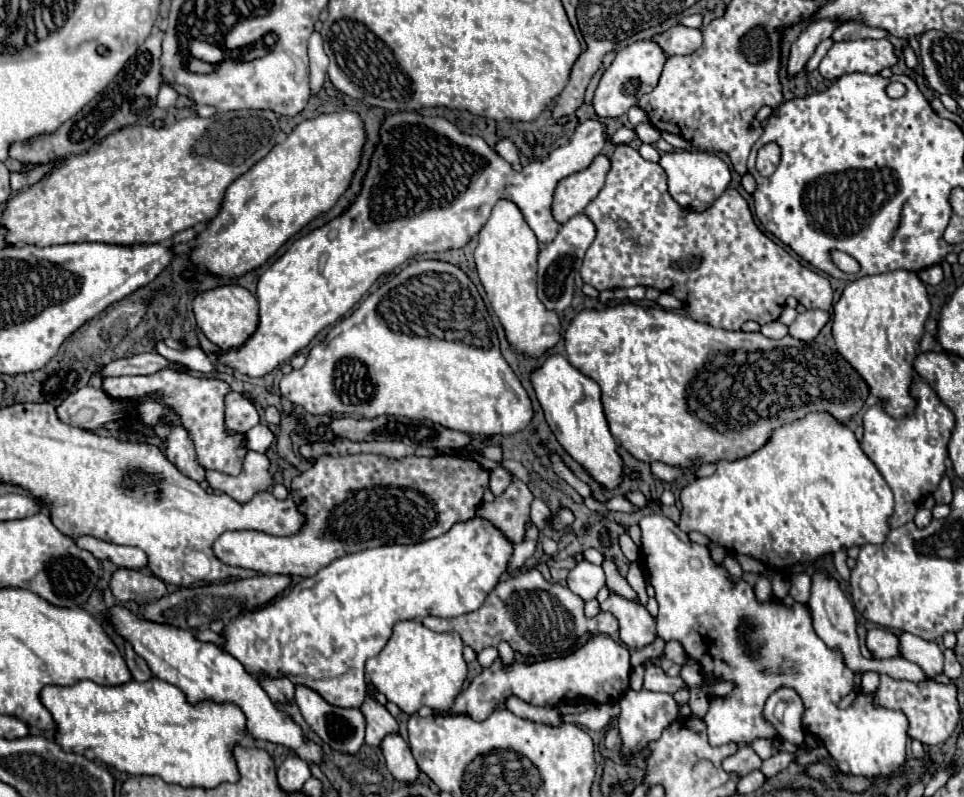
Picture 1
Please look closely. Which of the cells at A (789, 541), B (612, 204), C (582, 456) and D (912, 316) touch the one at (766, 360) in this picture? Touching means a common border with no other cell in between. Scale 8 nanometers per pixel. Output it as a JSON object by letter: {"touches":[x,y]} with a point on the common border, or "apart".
{"A":{"touches":[781,425]},"B":{"touches":[709,323]},"C":{"touches":[600,396]},"D":{"touches":[854,369]}}

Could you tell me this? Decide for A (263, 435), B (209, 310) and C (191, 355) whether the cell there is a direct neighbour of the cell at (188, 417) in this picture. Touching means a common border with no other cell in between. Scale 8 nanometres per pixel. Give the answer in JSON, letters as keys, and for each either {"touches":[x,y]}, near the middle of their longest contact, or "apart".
{"A":{"touches":[245,442]},"B":"apart","C":{"touches":[198,373]}}

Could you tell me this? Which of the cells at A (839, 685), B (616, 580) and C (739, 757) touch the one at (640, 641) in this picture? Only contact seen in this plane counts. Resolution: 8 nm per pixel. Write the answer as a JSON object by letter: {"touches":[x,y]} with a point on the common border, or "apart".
{"A":{"touches":[655,627]},"B":{"touches":[625,597]},"C":"apart"}

